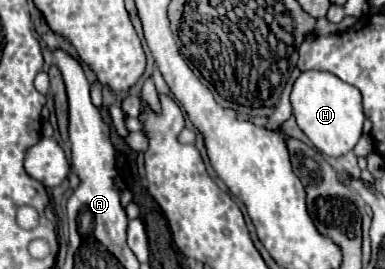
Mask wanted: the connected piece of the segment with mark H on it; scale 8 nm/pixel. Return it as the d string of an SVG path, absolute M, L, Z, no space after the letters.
M316 70L302 72L292 88L292 110L300 130L326 156L344 156L352 152L362 138L364 112L360 92L354 86L340 82L340 78L336 78L334 74Z

